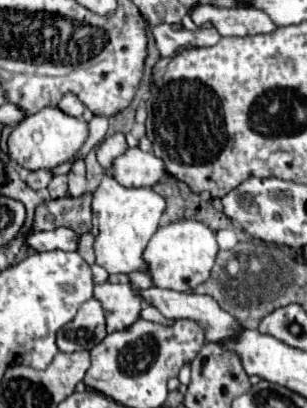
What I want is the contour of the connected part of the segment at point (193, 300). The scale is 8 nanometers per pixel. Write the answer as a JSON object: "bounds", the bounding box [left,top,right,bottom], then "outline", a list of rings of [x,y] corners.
{"bounds":[145,287,243,343],"outline":[[[159,287],[145,289],[145,295],[153,299],[153,307],[157,307],[165,317],[195,321],[205,331],[207,343],[219,343],[221,339],[235,337],[243,327],[241,321],[231,317],[227,311],[221,311],[217,301],[209,295],[193,295]]]}

